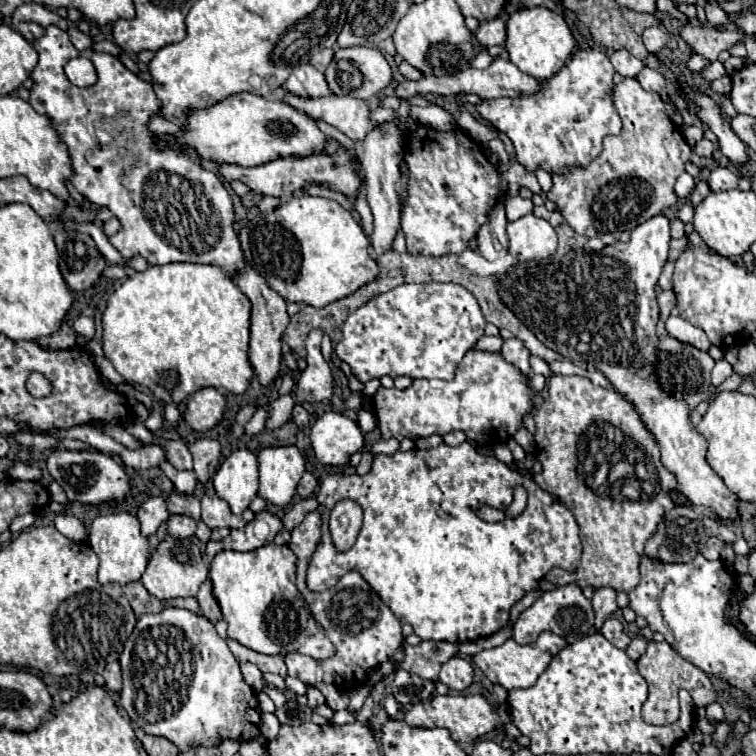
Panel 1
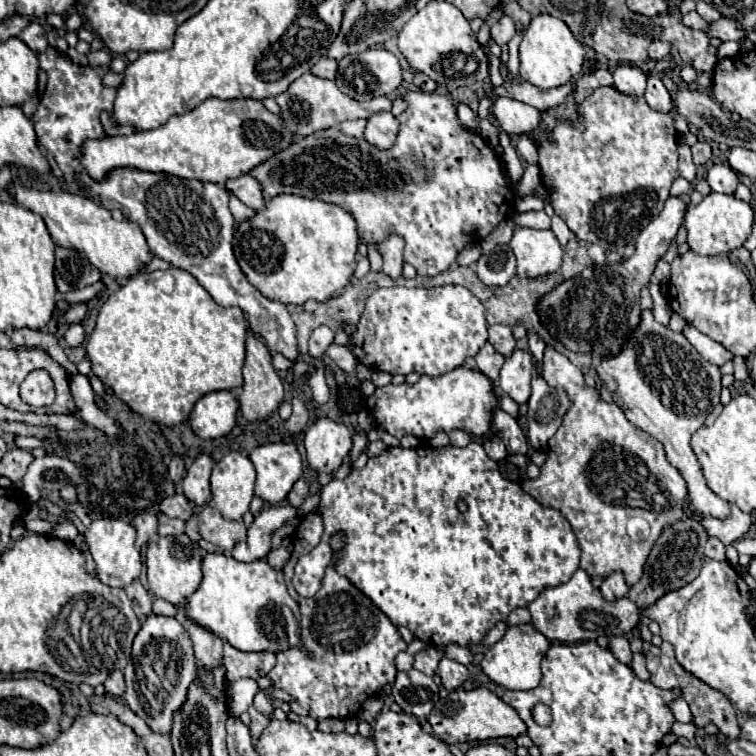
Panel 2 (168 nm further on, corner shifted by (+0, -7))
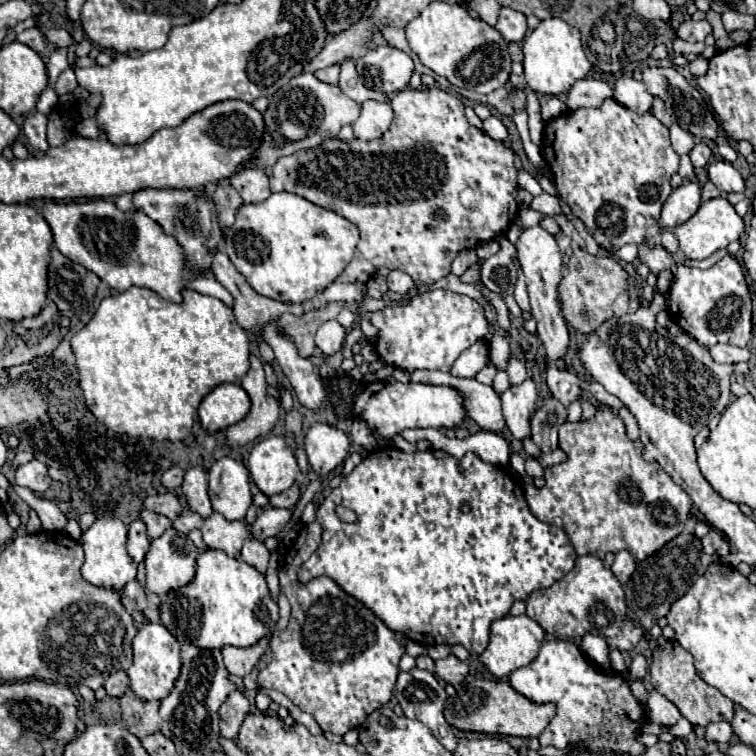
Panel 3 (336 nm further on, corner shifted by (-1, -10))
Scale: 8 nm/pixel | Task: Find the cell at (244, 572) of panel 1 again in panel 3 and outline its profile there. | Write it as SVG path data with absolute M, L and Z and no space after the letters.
M205 550L197 558L197 574L191 584L179 590L171 590L167 594L167 604L161 606L161 624L181 640L181 634L195 646L199 648L221 648L221 646L237 646L237 648L247 648L251 644L257 644L261 638L269 636L275 624L279 622L279 606L271 598L265 576L257 570L251 568L245 562L239 562L231 556L227 556L221 550Z

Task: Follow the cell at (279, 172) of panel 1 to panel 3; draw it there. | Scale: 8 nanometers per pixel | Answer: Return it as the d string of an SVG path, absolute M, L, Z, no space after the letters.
M405 88L391 100L391 108L395 112L393 124L381 138L371 142L353 140L351 144L331 138L319 148L283 156L267 168L269 186L273 192L293 192L317 206L333 210L359 228L361 240L353 260L339 276L341 282L367 282L377 266L385 266L389 270L399 268L415 282L429 286L451 272L451 262L461 250L477 248L487 240L497 240L505 228L509 228L517 216L517 168L513 164L513 152L505 148L503 142L497 142L471 126L465 120L463 102L441 88Z

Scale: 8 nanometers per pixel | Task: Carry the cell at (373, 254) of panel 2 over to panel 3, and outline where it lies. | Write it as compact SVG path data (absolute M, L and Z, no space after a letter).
M372 277L367 282L367 295L374 299L385 297L388 291L388 286L383 277Z

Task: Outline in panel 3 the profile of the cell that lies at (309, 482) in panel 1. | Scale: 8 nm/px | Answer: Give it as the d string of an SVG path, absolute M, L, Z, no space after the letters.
M293 484L289 490L277 494L277 496L271 496L271 506L277 506L277 508L287 508L287 510L293 510L295 504L299 502L299 486Z

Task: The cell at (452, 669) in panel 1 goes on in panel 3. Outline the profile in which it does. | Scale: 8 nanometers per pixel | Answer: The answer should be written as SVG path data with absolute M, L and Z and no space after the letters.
M447 656L447 658L435 662L435 674L437 674L437 678L441 678L443 682L447 682L451 686L459 686L467 676L467 664L457 660L455 656Z

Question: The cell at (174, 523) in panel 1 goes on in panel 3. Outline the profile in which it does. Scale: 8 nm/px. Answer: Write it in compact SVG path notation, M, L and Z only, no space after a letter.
M143 510L139 514L139 518L147 524L147 536L153 540L153 538L159 538L165 530L173 528L173 522L167 518L167 516L161 516L157 512L151 512L151 510Z

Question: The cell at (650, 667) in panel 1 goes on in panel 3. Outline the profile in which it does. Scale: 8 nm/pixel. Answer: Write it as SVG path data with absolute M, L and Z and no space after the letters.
M667 640L667 644L653 650L649 674L651 674L653 688L659 694L667 696L693 726L709 726L711 722L721 722L721 720L731 722L733 720L735 716L733 702L727 696L723 696L717 688L709 686L707 682L703 682L697 676L693 668L693 656L687 650L683 650L675 640Z

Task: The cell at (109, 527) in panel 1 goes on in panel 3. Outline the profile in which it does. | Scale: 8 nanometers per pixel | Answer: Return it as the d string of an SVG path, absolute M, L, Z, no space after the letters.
M113 516L97 518L93 522L93 526L83 532L79 542L85 550L85 564L81 568L81 574L89 584L121 590L127 582L135 580L137 564L127 554L127 548L125 548L125 544L127 544L127 526L119 518L113 518Z

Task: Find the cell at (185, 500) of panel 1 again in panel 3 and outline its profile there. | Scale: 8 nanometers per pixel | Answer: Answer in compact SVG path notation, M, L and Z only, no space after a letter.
M167 492L167 494L157 494L157 496L149 496L145 498L143 506L147 510L153 510L157 514L163 514L171 520L175 520L181 512L183 512L183 504L181 498L175 492Z

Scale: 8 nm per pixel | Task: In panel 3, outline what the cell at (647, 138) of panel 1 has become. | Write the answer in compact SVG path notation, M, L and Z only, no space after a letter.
M613 98L605 100L599 108L577 108L549 120L543 130L541 154L549 166L549 178L555 184L559 198L607 252L619 250L625 244L641 244L645 240L647 230L659 220L661 206L673 190L669 180L679 166L679 156L669 142L669 128L651 116L651 112L631 112Z

